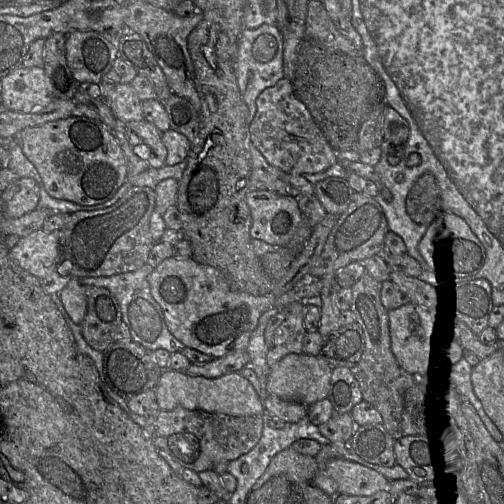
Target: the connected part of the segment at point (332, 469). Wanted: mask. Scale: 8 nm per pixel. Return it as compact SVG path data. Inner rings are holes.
M341 458L328 461L326 464L326 473L337 485L338 493L349 496L369 497L386 490L391 482L375 470Z

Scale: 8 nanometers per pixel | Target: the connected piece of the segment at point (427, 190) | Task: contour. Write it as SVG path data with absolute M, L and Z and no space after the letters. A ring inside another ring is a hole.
M423 173L406 197L406 211L417 224L431 225L442 216L441 192L432 173Z

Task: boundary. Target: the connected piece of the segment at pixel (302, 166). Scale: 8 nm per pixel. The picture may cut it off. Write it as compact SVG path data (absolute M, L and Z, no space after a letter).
M286 76L257 97L249 133L252 143L267 162L288 174L319 173L338 162L337 151L329 144L307 107L296 97Z

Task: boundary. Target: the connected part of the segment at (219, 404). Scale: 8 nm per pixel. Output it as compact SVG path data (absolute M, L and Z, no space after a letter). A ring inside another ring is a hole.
M166 369L155 388L160 410L184 408L202 410L230 416L263 416L264 402L261 401L252 384L237 372L225 374L218 378L191 376L185 371Z

